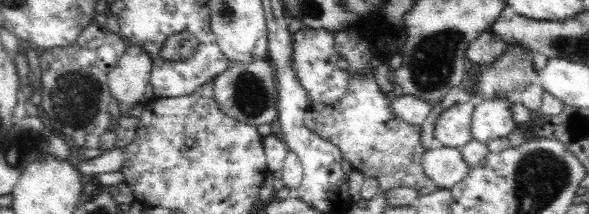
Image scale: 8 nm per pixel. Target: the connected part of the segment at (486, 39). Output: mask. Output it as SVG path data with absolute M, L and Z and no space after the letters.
M489 30L480 32L478 37L468 44L465 58L469 65L490 65L494 63L504 51L508 44L492 35Z

